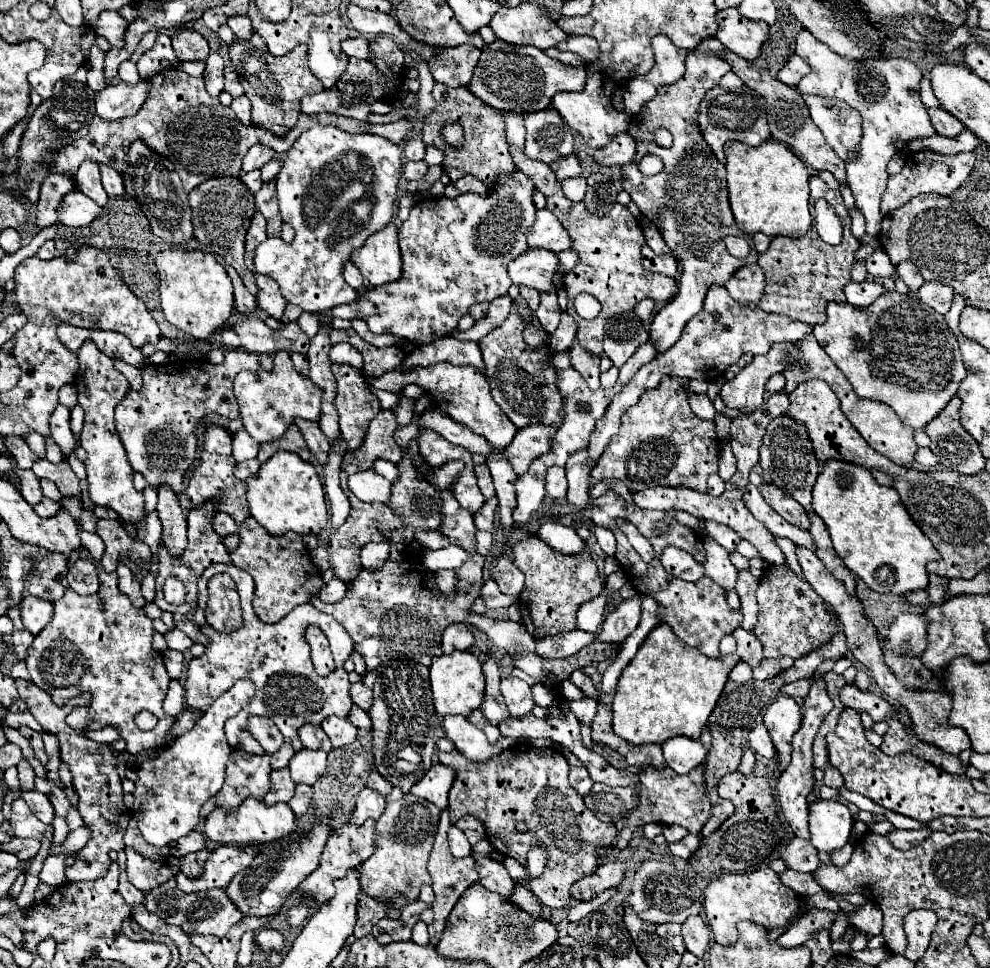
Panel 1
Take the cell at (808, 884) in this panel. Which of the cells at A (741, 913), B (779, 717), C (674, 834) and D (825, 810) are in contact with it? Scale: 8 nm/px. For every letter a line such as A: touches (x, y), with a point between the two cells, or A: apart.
A: touches (789, 887)
B: apart
C: apart
D: apart

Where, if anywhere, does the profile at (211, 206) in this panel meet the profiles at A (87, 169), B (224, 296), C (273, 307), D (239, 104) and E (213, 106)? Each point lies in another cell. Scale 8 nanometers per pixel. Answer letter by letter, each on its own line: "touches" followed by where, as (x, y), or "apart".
A: apart
B: touches (216, 257)
C: touches (255, 284)
D: apart
E: touches (214, 177)

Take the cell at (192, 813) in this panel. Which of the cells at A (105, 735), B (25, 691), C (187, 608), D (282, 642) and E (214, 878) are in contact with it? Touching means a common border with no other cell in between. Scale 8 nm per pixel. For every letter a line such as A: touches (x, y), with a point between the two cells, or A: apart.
A: apart
B: touches (149, 758)
C: apart
D: touches (239, 710)
E: apart

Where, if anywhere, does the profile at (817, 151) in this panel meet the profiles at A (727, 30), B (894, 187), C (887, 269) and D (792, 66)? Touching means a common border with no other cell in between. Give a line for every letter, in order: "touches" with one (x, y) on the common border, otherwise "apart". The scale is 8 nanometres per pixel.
A: touches (738, 55)
B: apart
C: apart
D: touches (785, 83)

